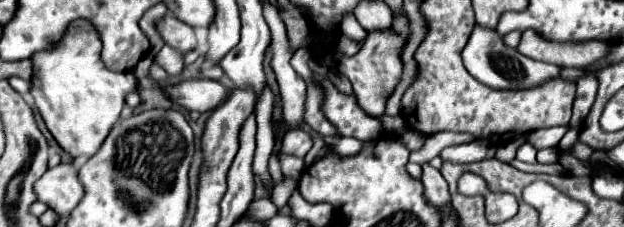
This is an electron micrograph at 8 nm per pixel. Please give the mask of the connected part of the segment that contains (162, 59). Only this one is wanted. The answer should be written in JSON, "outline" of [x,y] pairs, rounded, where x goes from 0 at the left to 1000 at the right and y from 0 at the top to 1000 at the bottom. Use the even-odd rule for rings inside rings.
{"outline":[[[264,198],[248,251],[248,278],[255,278],[274,339],[287,339],[293,322],[293,242],[284,233],[284,216]]]}

